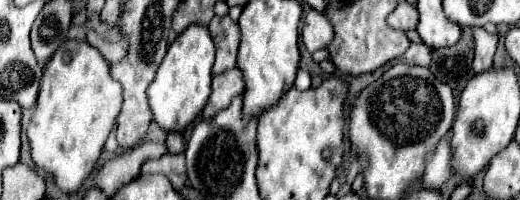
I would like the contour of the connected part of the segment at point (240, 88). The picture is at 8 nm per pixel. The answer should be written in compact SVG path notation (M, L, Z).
M238 68L212 76L212 94L202 110L202 118L210 118L218 114L222 108L230 104L234 96L242 96L242 94L244 94L244 78Z

